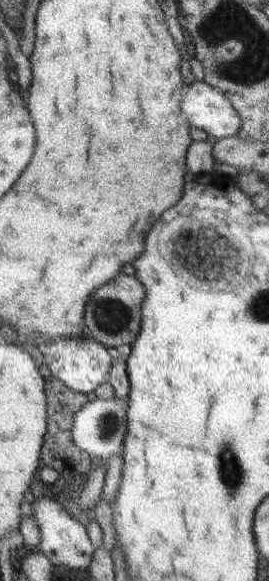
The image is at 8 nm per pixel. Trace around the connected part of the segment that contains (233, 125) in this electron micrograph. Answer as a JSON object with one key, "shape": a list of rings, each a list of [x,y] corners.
{"shape":[[[194,81],[182,97],[183,115],[191,126],[214,138],[235,137],[241,125],[236,109],[218,89],[204,81]]]}

